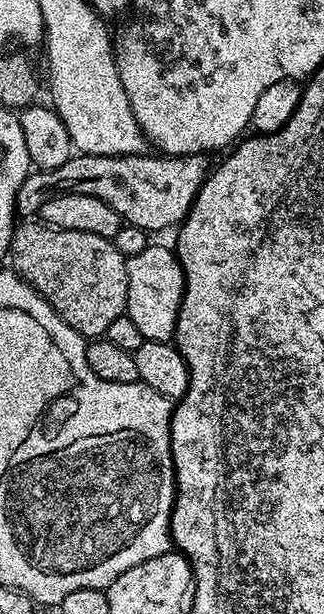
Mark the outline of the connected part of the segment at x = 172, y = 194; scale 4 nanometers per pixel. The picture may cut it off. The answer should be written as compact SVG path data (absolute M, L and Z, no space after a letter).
M77 153L59 165L59 169L45 171L41 183L49 187L51 196L83 193L99 197L99 201L107 201L107 205L111 205L128 226L138 227L146 233L176 228L184 223L193 208L195 197L211 170L211 163L205 155L158 157L151 154L95 156Z

